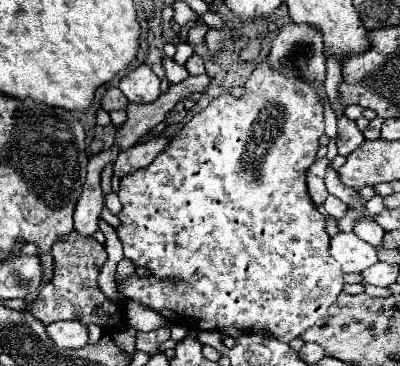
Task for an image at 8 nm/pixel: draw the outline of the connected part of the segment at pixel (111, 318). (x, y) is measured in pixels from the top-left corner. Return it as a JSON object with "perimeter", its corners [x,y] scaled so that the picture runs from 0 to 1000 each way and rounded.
{"perimeter":[[[173,637],[158,648],[158,658],[143,658],[133,669],[133,757],[118,779],[108,779],[98,811],[73,828],[73,855],[93,866],[98,877],[198,877],[203,888],[248,888],[263,910],[283,910],[318,888],[313,861],[303,855],[303,839],[268,817],[263,801],[243,779],[243,757],[253,746],[253,730],[268,713],[268,686],[253,664],[243,664],[233,648],[208,648],[198,637]]]}

